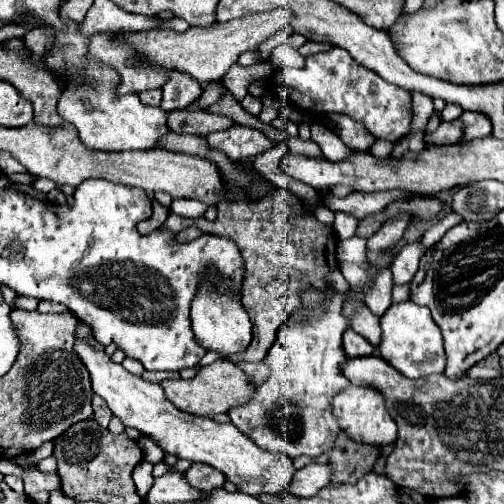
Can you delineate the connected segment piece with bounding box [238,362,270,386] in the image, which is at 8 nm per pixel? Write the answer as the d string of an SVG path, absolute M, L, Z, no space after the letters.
M240 362L238 364L244 372L248 372L252 376L254 384L262 384L268 376L270 376L270 368L266 366L266 362Z

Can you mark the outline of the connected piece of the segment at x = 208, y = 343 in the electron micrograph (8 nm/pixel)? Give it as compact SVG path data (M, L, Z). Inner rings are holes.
M208 272L202 280L200 292L196 294L194 304L191 304L191 327L196 340L207 351L216 351L222 355L222 358L230 358L232 354L240 354L248 348L252 340L252 324L240 300L236 296L218 294L214 288L214 280L216 280L216 274L212 272ZM222 314L224 314L224 320L222 320Z

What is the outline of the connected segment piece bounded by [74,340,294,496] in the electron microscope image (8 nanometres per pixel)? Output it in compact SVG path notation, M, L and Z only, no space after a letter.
M76 340L74 348L90 372L94 394L106 400L112 414L118 416L124 426L142 432L166 454L174 454L190 462L208 464L220 470L228 482L238 486L240 492L250 496L278 494L292 480L294 466L284 454L272 454L264 452L262 448L256 448L256 444L252 444L252 440L232 424L218 424L212 418L202 418L178 410L170 404L160 384L130 374L122 368L122 364L114 364L106 352L92 350L88 344L80 340Z

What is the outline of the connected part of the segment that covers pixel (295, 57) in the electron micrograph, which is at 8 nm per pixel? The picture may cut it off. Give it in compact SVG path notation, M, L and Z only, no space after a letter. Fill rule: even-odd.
M288 44L278 46L278 48L274 50L270 62L272 62L274 66L280 66L280 68L304 68L304 56L302 56L298 50L290 48Z

